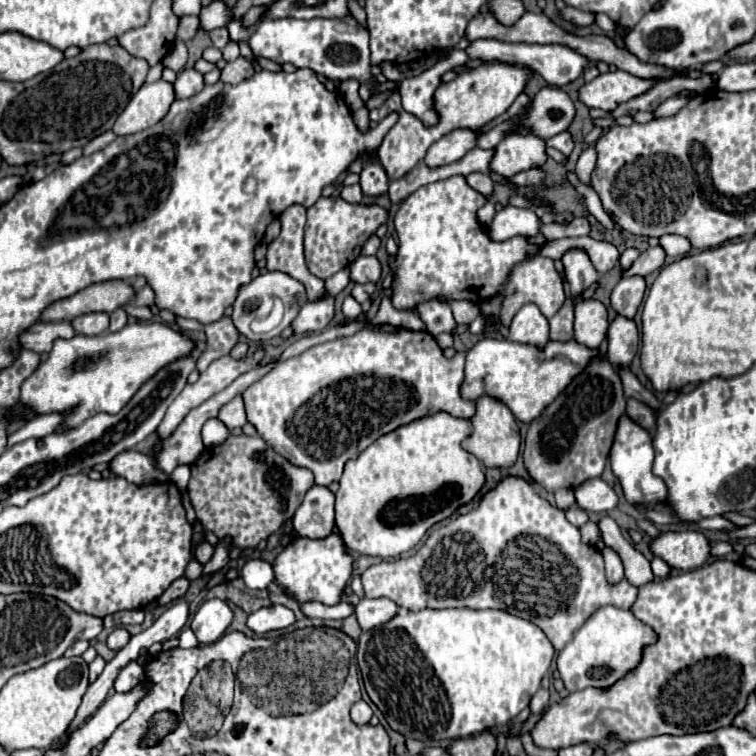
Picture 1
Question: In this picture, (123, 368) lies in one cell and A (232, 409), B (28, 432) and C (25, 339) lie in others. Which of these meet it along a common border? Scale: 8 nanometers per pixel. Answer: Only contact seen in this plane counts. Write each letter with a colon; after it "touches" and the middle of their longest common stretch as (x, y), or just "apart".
A: apart
B: touches (48, 413)
C: touches (62, 338)

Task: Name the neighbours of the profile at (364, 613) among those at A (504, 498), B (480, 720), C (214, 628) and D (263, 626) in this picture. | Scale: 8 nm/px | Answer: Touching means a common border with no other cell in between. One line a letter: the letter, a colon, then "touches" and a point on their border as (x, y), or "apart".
A: touches (386, 598)
B: touches (384, 623)
C: apart
D: apart

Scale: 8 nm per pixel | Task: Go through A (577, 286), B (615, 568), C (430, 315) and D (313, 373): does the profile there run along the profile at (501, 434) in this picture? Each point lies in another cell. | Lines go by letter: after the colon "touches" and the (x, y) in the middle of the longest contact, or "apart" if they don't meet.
A: apart
B: apart
C: apart
D: touches (475, 411)

